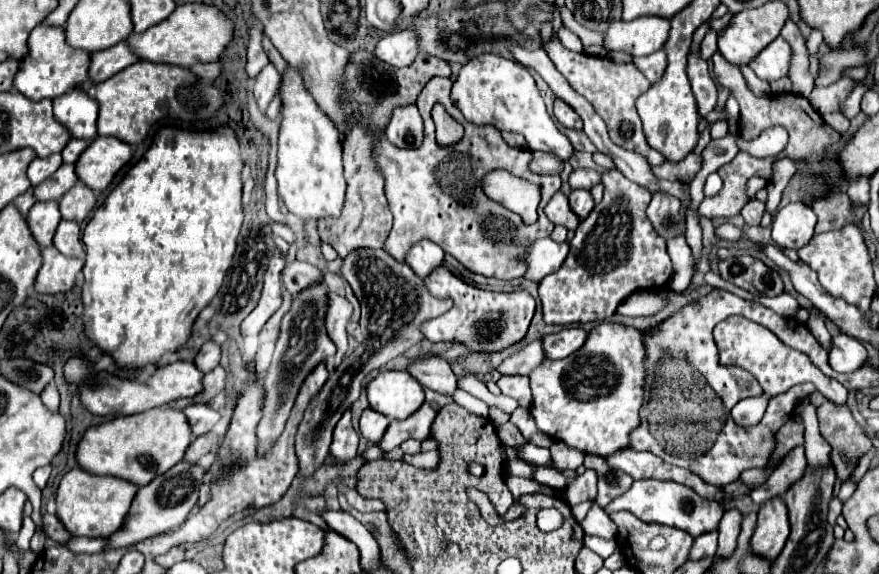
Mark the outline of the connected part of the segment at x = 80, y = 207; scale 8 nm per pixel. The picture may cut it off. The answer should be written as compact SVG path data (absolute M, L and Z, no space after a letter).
M78 182L60 200L60 214L64 220L72 220L72 222L82 224L90 216L94 204L96 204L94 192L88 190L88 186L84 186L82 182Z

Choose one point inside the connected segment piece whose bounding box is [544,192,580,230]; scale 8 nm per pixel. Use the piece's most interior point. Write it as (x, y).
(558, 211)

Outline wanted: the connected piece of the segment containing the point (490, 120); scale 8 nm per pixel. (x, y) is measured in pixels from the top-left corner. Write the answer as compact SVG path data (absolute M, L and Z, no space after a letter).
M480 54L466 62L452 84L450 98L454 106L464 114L464 118L472 124L492 124L498 130L520 132L532 150L544 150L560 160L568 162L574 156L574 148L552 122L546 112L544 100L536 88L530 72L514 60L496 56L496 54Z

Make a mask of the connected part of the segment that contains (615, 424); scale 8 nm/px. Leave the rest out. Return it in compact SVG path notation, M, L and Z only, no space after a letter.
M600 322L596 328L588 332L586 344L576 350L574 354L562 360L544 360L536 370L532 370L530 386L532 386L532 416L536 426L552 436L554 440L562 440L580 452L594 454L594 456L610 456L616 450L628 448L630 432L640 424L638 410L642 406L642 384L644 384L644 346L642 346L642 332L630 326Z

